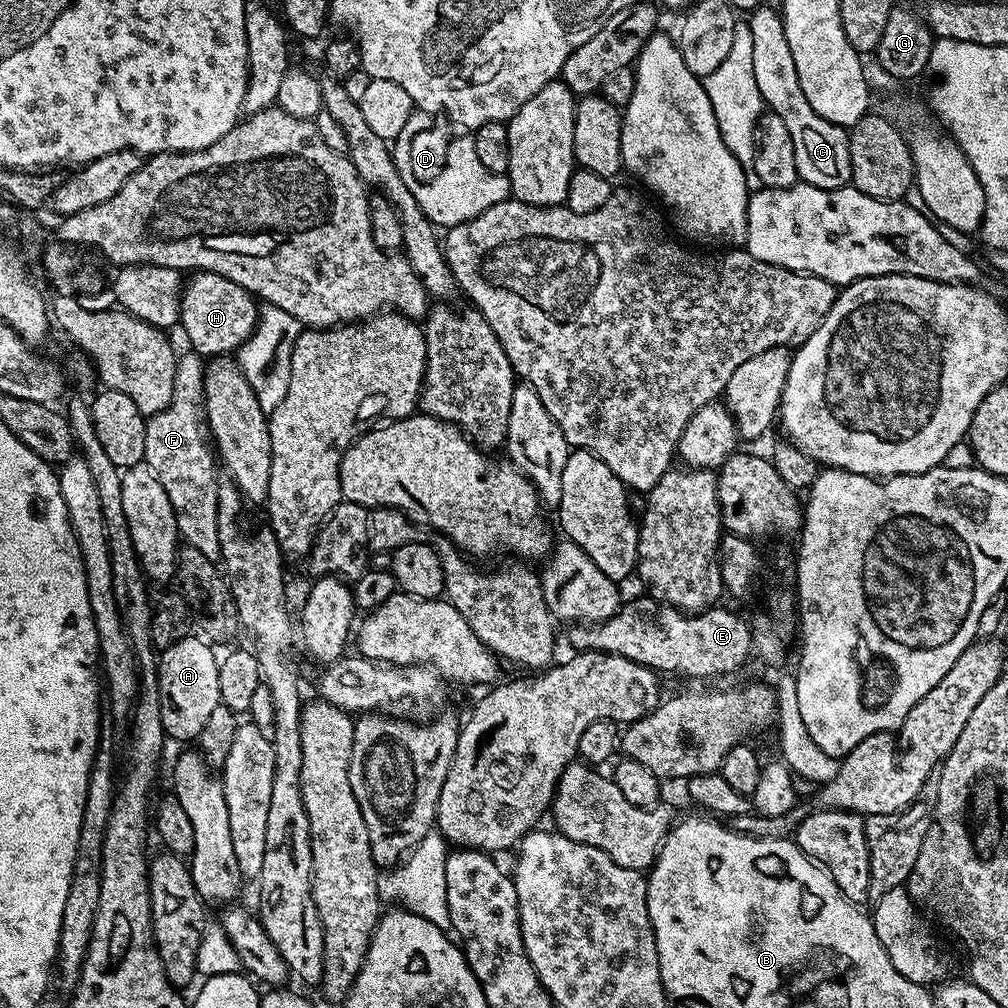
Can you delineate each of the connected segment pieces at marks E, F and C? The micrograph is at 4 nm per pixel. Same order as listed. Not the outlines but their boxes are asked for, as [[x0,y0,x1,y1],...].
[[568,594,754,676],[144,350,220,562],[747,4,851,188]]

